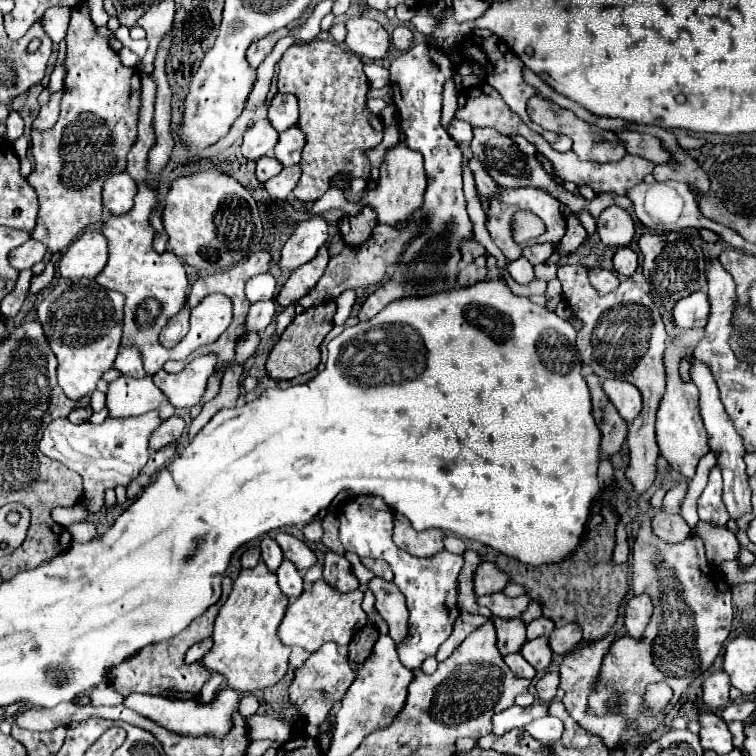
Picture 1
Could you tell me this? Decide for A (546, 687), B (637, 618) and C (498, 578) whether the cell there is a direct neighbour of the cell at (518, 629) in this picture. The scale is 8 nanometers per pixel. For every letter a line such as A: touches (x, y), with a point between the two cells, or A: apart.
A: apart
B: apart
C: apart

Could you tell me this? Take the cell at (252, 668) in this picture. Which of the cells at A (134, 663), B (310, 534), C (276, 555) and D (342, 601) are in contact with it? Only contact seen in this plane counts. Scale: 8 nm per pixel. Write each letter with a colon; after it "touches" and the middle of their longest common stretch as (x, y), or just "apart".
A: touches (220, 608)
B: apart
C: touches (267, 566)
D: touches (278, 627)

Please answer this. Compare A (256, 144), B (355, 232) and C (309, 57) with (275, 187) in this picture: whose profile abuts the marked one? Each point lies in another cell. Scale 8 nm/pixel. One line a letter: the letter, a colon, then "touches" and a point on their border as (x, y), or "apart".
A: apart
B: apart
C: touches (298, 180)

